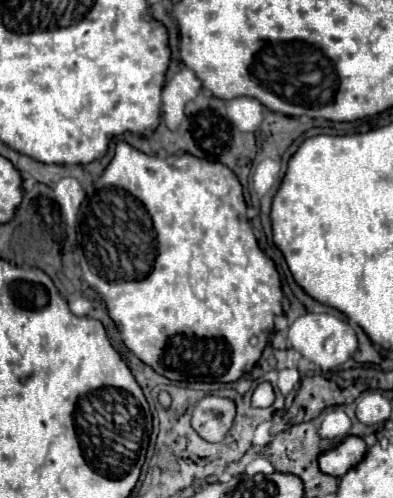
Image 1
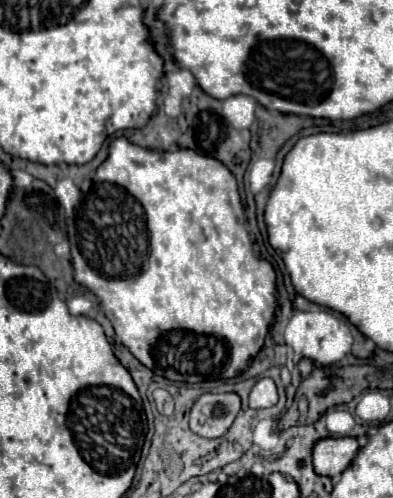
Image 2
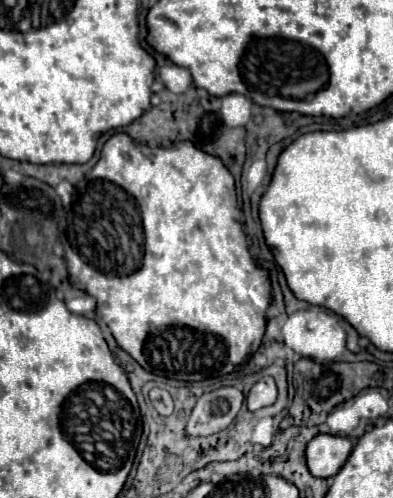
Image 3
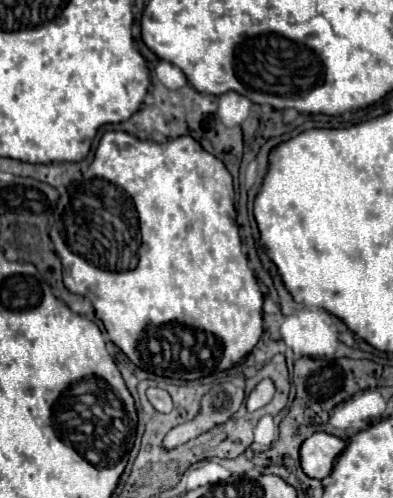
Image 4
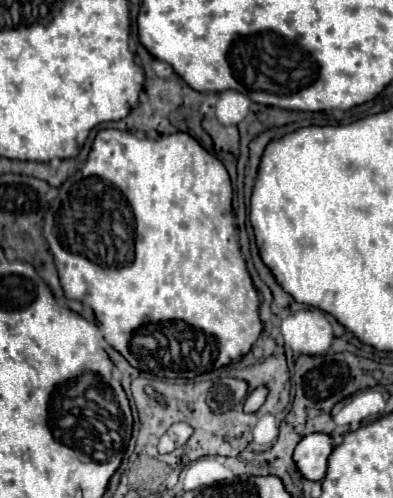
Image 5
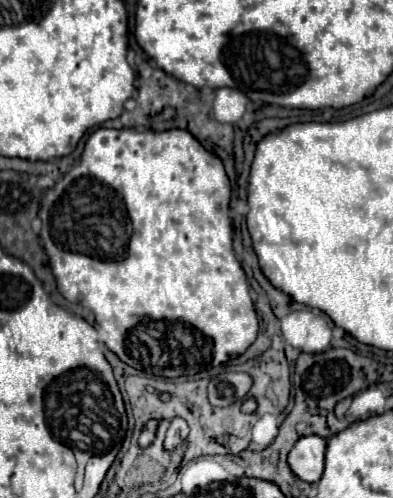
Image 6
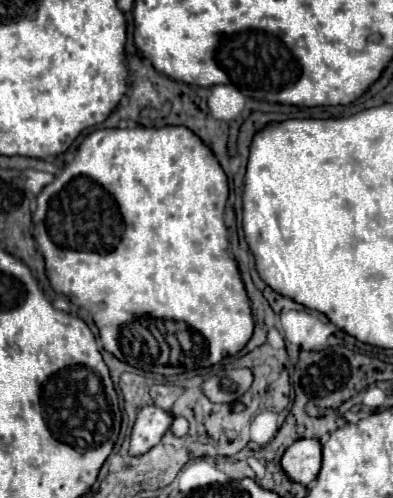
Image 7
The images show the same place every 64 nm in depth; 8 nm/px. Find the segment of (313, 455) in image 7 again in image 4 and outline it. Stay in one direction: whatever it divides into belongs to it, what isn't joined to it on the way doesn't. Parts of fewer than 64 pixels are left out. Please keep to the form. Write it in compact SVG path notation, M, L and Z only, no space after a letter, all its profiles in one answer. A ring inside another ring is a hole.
M314 432L300 448L302 468L310 478L324 480L332 474L338 456L346 450L346 440L326 432Z

